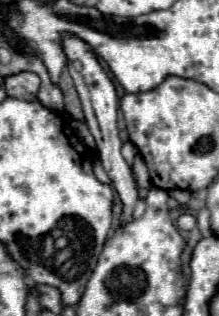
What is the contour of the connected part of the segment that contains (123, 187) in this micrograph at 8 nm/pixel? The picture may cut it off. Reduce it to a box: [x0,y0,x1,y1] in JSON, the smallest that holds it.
[61,38,139,224]

